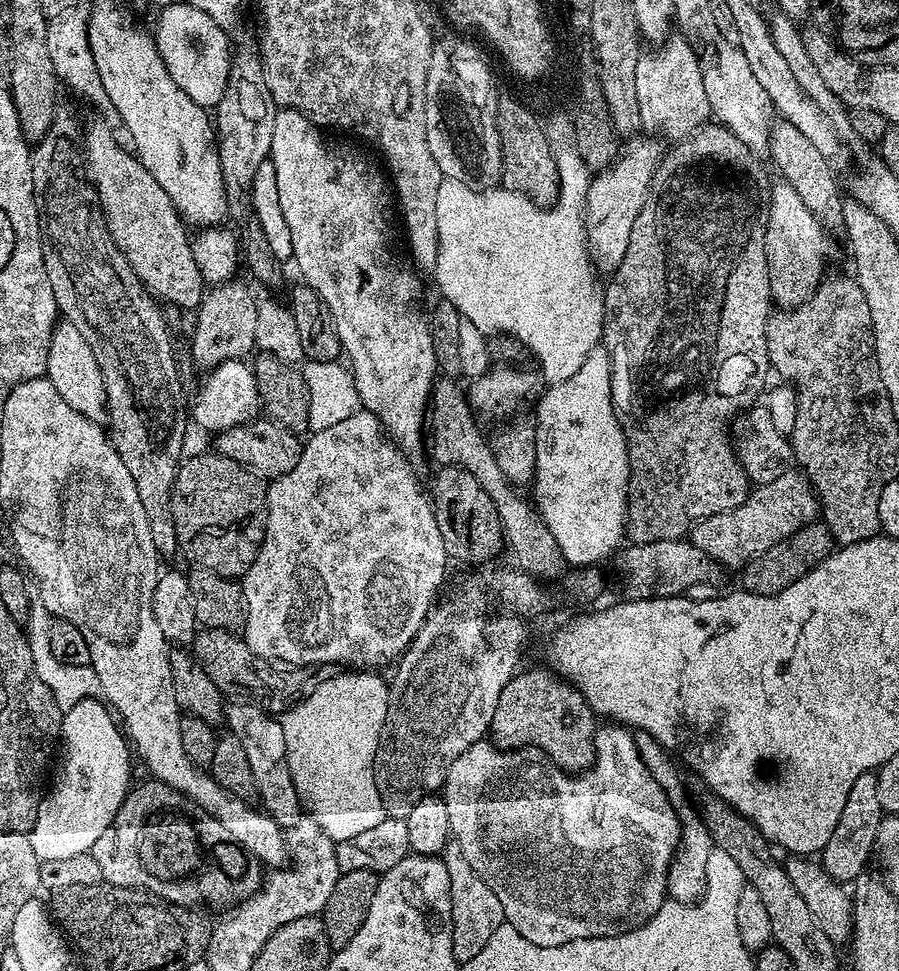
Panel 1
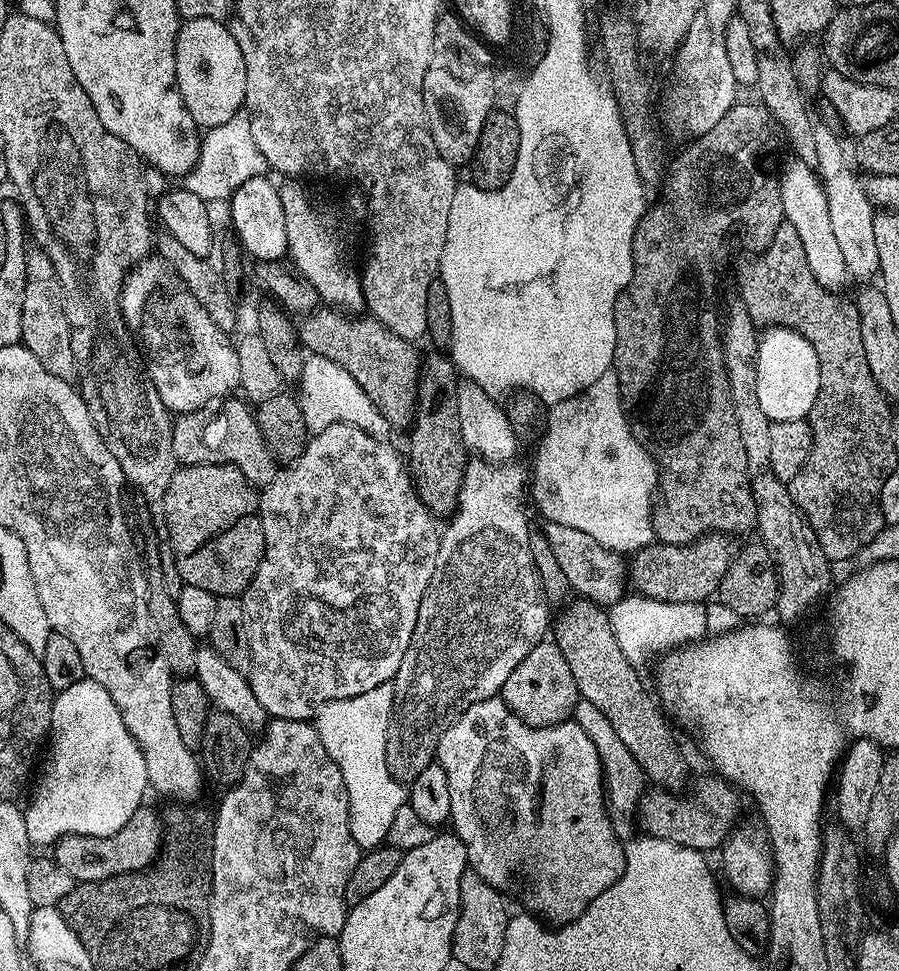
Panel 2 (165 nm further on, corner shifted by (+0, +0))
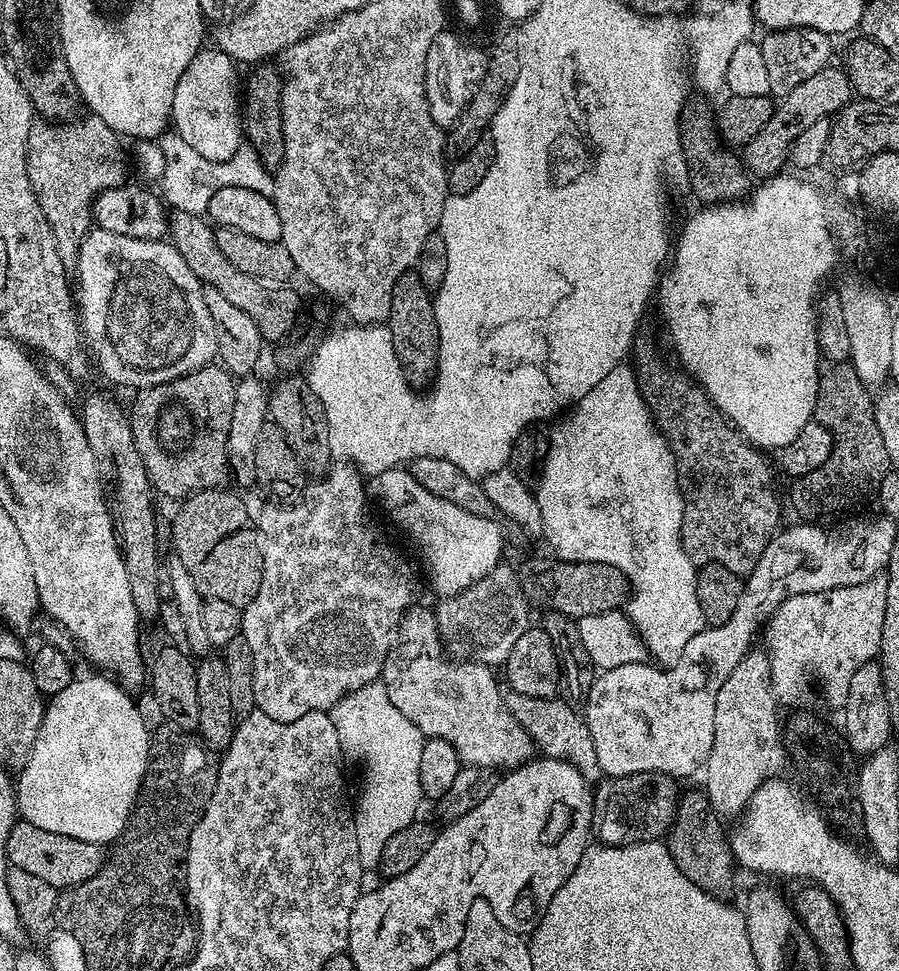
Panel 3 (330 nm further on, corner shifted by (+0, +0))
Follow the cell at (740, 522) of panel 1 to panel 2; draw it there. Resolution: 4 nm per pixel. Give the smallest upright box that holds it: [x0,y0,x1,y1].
[629,533,734,603]

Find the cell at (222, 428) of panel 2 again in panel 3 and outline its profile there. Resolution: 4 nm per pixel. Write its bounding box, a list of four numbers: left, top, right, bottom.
[130,362,235,502]

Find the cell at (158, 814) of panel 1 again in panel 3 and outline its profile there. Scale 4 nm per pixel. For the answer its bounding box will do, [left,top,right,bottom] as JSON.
[9,818,105,890]

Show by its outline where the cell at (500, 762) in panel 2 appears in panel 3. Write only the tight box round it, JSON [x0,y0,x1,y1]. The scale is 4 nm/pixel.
[382,606,534,770]

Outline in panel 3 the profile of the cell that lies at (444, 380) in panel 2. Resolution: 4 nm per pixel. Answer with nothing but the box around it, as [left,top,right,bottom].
[386,270,440,390]

